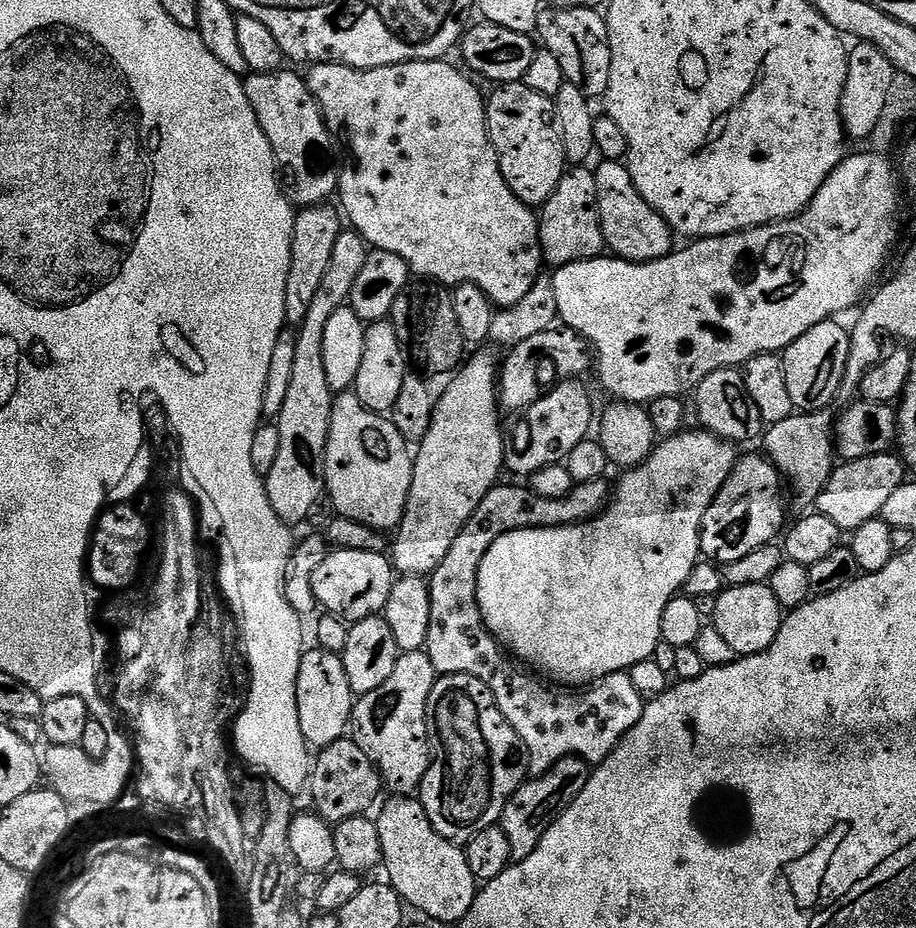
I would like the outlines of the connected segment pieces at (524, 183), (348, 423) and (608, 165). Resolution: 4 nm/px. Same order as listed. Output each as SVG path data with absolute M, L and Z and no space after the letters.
M506 84L486 100L488 141L500 163L502 178L523 204L542 206L554 194L566 171L553 97L530 90L525 84Z
M355 391L333 395L322 484L339 515L377 530L399 528L410 494L413 459L410 445L387 415L362 406Z
M604 160L595 165L596 173L596 201L598 202L599 224L605 247L617 258L644 264L666 257L673 251L674 233L669 224L638 194L634 182L628 173L627 163L619 160Z

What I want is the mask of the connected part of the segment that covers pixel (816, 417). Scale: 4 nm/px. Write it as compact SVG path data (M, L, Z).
M831 411L800 412L777 424L767 425L763 433L763 451L781 477L792 487L800 504L815 505L818 494L832 476L834 467L834 416Z

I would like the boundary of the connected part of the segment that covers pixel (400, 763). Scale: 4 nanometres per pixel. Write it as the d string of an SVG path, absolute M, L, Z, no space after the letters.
M421 650L419 652L405 652L398 658L390 678L378 686L378 690L367 692L364 696L355 701L352 710L352 722L350 725L351 739L356 741L358 750L374 762L374 766L380 772L380 779L383 787L392 791L393 797L411 797L424 781L426 770L432 764L432 746L428 738L428 699L430 690L434 690L438 679L438 674L430 662L428 653Z

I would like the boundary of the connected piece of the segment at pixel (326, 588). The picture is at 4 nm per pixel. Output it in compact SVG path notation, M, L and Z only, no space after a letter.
M370 550L329 551L320 564L311 569L313 598L325 613L339 616L345 622L365 620L383 613L386 598L394 583L391 559L384 552Z

